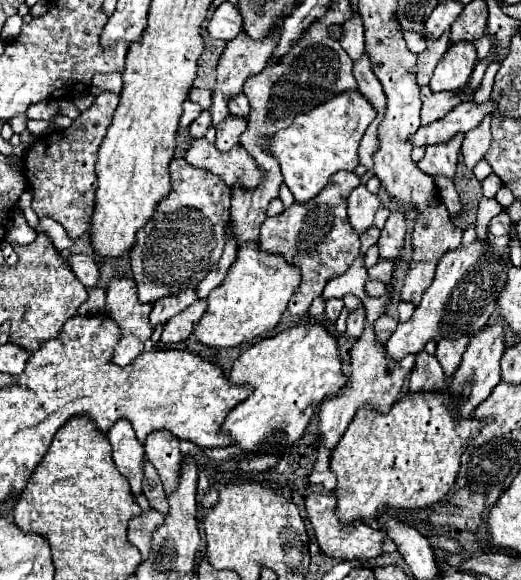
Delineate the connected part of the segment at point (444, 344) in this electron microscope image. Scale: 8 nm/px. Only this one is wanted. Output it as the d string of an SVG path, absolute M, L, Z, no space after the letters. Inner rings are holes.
M473 334L461 336L461 338L457 338L457 340L443 338L443 340L437 344L437 360L441 362L443 372L445 372L447 378L451 378L451 376L455 374L455 370L459 368L461 358L463 358L463 352L467 350L471 336L473 336Z

